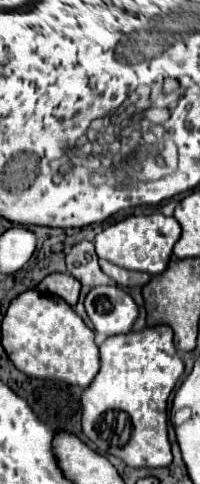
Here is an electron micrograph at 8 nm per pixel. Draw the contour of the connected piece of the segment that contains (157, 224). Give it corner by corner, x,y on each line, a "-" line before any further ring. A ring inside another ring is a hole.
160,212
156,214
142,214
142,216
128,216
108,228
104,228
94,244
96,244
96,254
120,268
126,270
138,270
138,272
148,272
152,276
162,274
166,270
168,258
172,254
172,246
180,238
180,224
172,216
164,216

